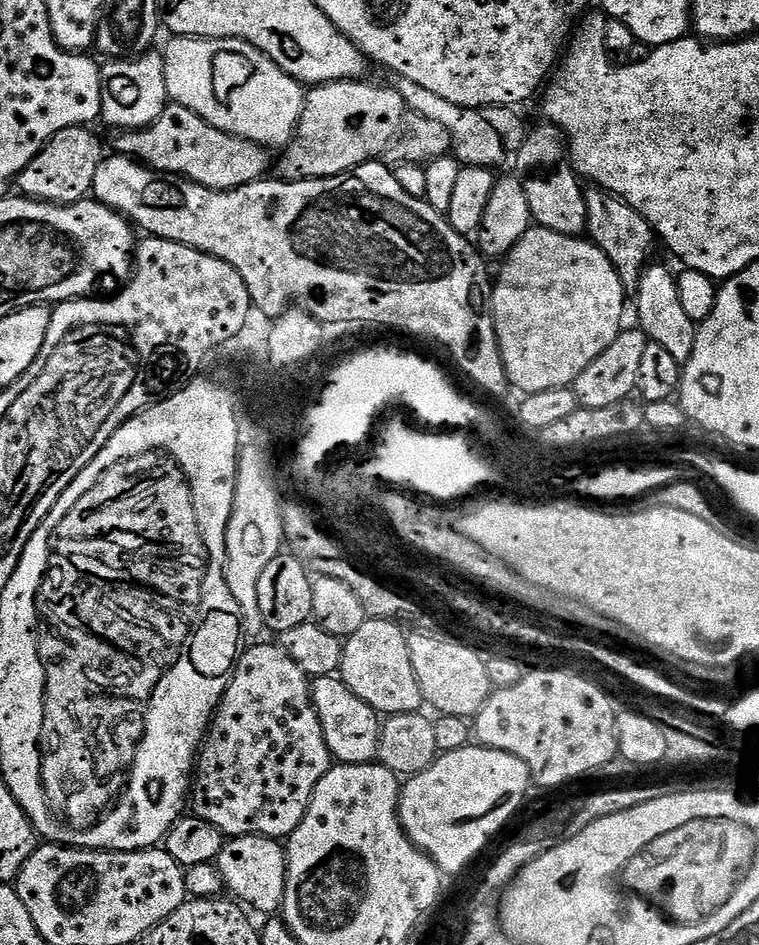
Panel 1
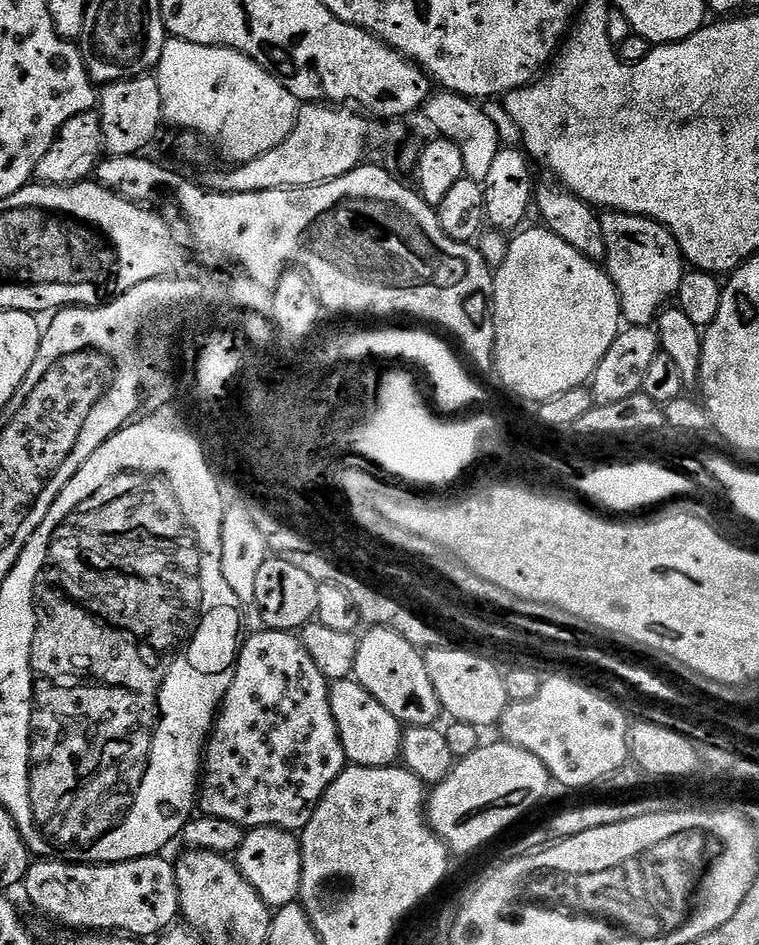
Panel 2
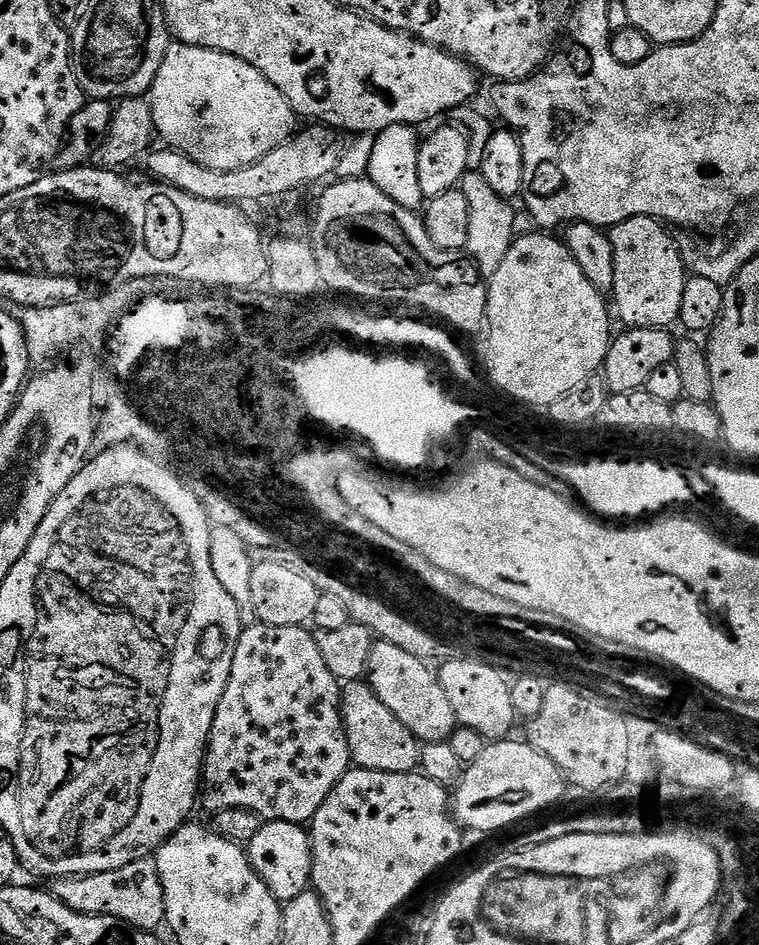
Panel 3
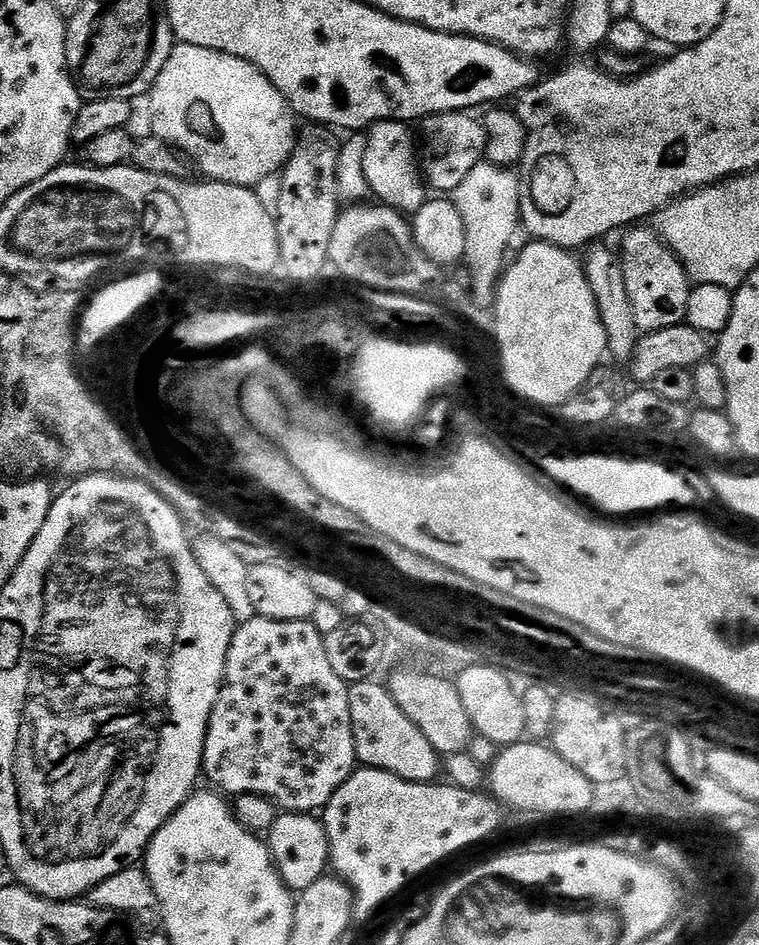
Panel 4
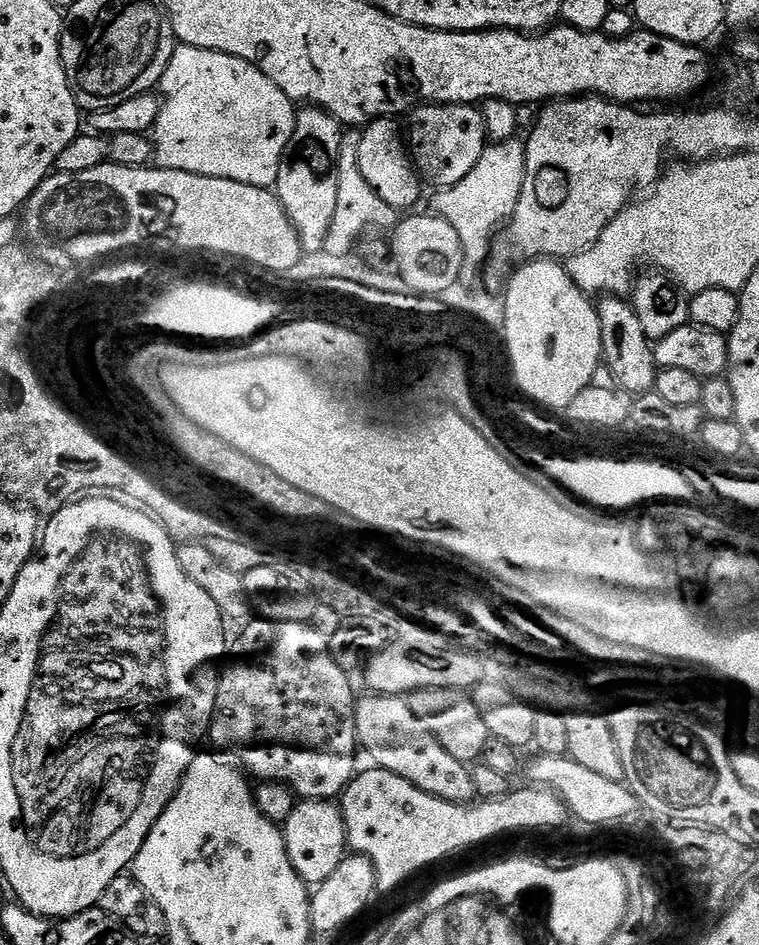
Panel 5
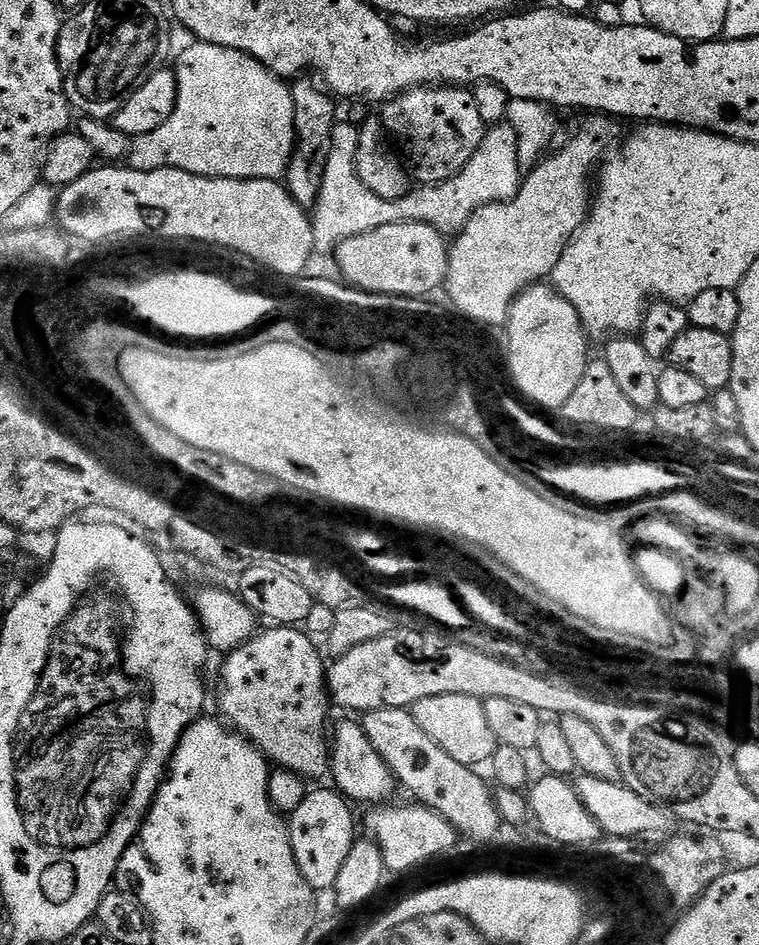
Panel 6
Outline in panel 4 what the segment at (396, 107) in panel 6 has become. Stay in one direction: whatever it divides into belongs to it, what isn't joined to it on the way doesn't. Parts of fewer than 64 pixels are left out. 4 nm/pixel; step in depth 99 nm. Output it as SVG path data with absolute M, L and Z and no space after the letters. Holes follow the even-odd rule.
M443 112L433 116L425 116L419 125L418 159L420 170L427 187L436 194L451 194L461 186L466 176L485 159L486 130L475 115L463 112Z

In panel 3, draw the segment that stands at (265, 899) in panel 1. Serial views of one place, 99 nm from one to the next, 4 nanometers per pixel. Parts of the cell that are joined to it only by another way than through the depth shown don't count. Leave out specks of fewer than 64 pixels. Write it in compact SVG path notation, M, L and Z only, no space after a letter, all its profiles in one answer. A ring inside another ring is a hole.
M281 820L261 823L258 834L254 834L246 851L254 870L277 900L287 902L309 891L312 878L312 837L307 827Z

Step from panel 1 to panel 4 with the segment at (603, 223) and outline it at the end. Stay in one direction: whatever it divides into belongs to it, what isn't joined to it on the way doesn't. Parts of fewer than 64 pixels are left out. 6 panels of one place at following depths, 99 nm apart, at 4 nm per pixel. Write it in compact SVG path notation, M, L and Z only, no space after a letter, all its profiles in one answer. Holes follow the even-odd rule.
M632 226L623 233L624 241L618 247L619 255L624 265L626 278L626 294L630 294L630 310L634 310L634 322L641 333L666 330L670 326L678 326L686 321L686 302L690 302L693 285L688 278L688 272L674 255L667 244L648 226Z

